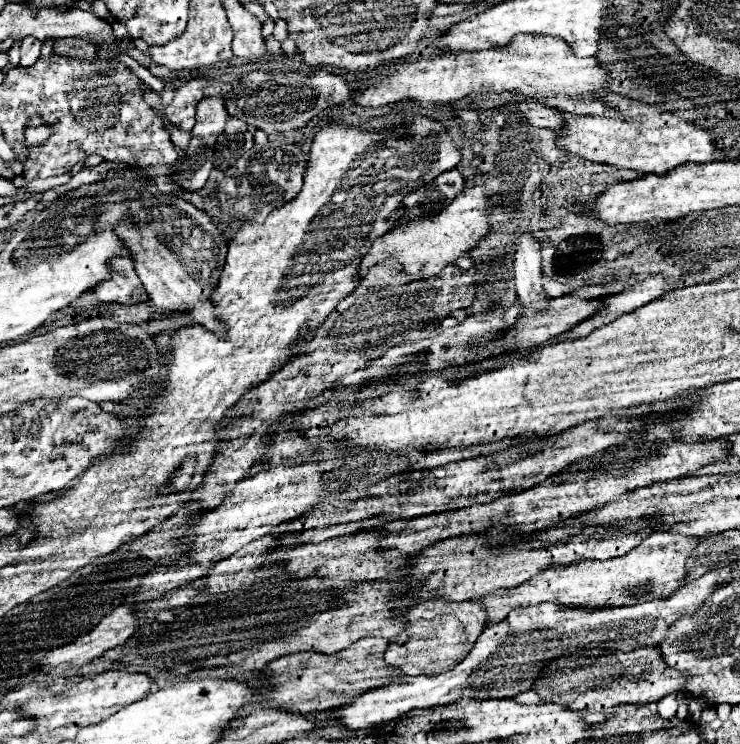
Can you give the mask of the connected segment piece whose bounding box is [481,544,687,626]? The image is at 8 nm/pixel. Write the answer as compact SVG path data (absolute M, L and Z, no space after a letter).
M639 544L629 554L611 558L605 562L599 560L579 560L573 564L551 564L533 576L527 584L517 588L497 590L481 598L481 604L487 612L487 626L497 624L507 618L507 614L519 606L531 606L539 602L553 602L565 608L583 608L583 610L599 610L599 608L613 608L613 606L631 606L641 604L645 600L665 598L667 594L675 592L685 580L685 554L673 552L667 554L665 550L651 548Z

